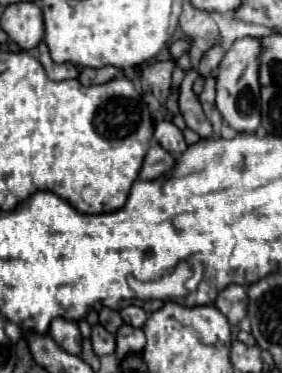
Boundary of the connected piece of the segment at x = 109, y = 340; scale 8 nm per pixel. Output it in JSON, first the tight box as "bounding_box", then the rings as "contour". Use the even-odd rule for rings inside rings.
{"bounding_box":[91,325,115,357],"contour":[[[95,325],[91,329],[91,341],[93,341],[93,351],[99,357],[115,353],[115,335],[109,333],[109,331],[105,331],[101,325]]]}

